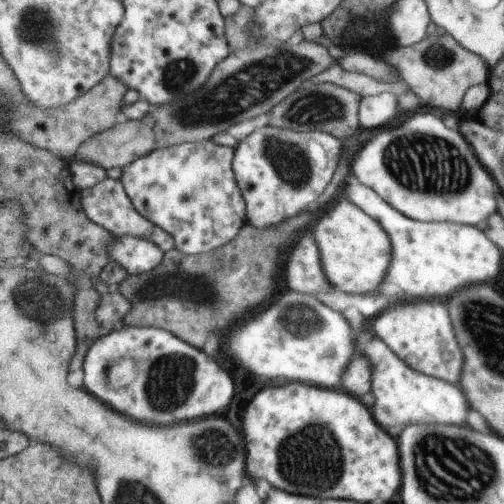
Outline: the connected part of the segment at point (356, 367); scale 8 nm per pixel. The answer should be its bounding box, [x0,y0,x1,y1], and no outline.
[341,354,372,405]

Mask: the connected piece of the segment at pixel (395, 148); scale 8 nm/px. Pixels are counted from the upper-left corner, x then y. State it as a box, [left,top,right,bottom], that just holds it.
[353,108,495,225]

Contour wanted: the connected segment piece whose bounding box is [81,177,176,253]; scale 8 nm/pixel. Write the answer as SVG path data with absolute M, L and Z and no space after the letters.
M105 177L99 184L81 192L86 215L99 226L105 227L115 238L134 236L155 243L165 253L176 248L173 236L143 216L127 194L121 179Z

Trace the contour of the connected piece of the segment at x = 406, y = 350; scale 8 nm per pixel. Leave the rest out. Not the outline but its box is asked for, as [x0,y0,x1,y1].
[368,300,462,386]

